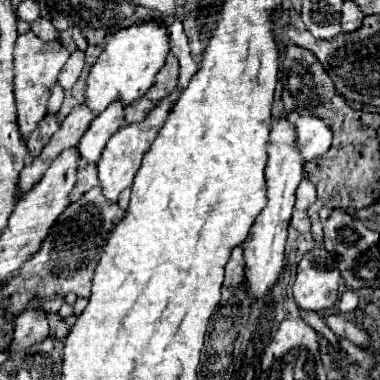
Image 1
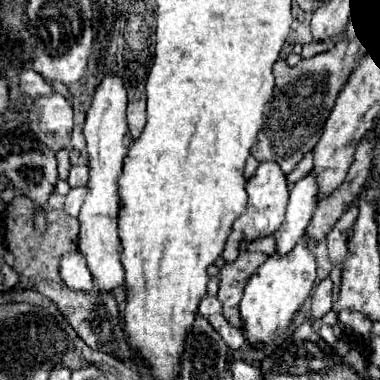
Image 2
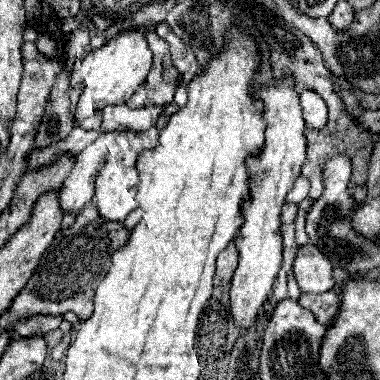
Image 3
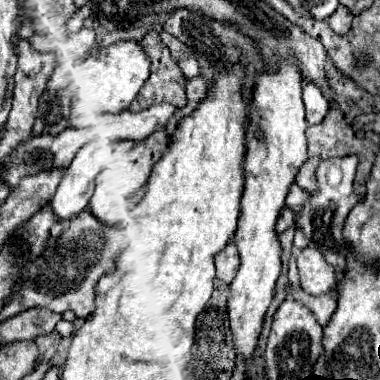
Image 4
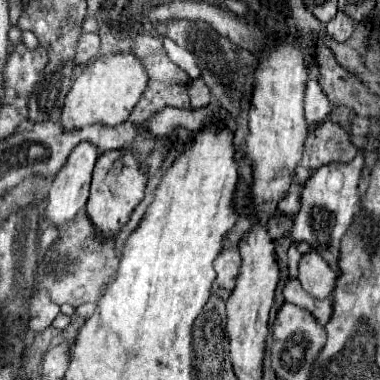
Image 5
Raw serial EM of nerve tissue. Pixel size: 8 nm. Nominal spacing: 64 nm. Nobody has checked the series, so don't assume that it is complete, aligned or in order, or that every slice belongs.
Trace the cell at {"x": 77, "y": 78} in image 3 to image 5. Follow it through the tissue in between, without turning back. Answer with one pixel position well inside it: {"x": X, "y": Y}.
{"x": 89, "y": 46}

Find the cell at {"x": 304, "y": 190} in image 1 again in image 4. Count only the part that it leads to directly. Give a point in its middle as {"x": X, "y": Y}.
{"x": 296, "y": 197}

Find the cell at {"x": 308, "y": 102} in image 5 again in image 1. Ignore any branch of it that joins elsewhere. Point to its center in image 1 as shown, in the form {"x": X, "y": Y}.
{"x": 314, "y": 139}

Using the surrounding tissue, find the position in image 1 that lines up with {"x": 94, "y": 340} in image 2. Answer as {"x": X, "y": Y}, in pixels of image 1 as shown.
{"x": 308, "y": 57}

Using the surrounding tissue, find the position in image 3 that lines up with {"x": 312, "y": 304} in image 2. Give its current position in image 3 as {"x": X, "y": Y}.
{"x": 83, "y": 50}

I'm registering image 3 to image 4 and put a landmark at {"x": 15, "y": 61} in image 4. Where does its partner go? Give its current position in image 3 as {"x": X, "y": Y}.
{"x": 17, "y": 64}

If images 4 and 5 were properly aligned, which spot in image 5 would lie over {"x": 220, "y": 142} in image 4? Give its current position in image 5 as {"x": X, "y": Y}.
{"x": 222, "y": 148}

